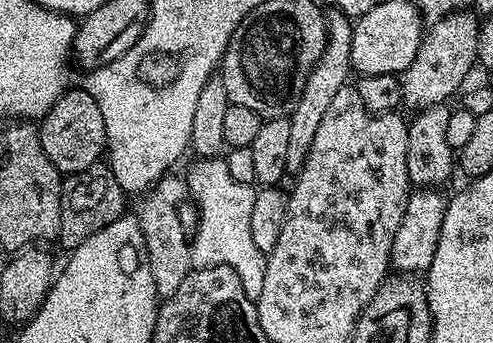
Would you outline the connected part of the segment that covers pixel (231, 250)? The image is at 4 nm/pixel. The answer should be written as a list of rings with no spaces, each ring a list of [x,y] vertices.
[[[197,158],[189,168],[187,192],[197,199],[197,233],[192,233],[189,249],[194,268],[227,266],[235,270],[247,298],[256,302],[263,294],[263,277],[267,275],[267,254],[251,238],[251,209],[255,206],[257,188],[235,182],[224,159]]]

